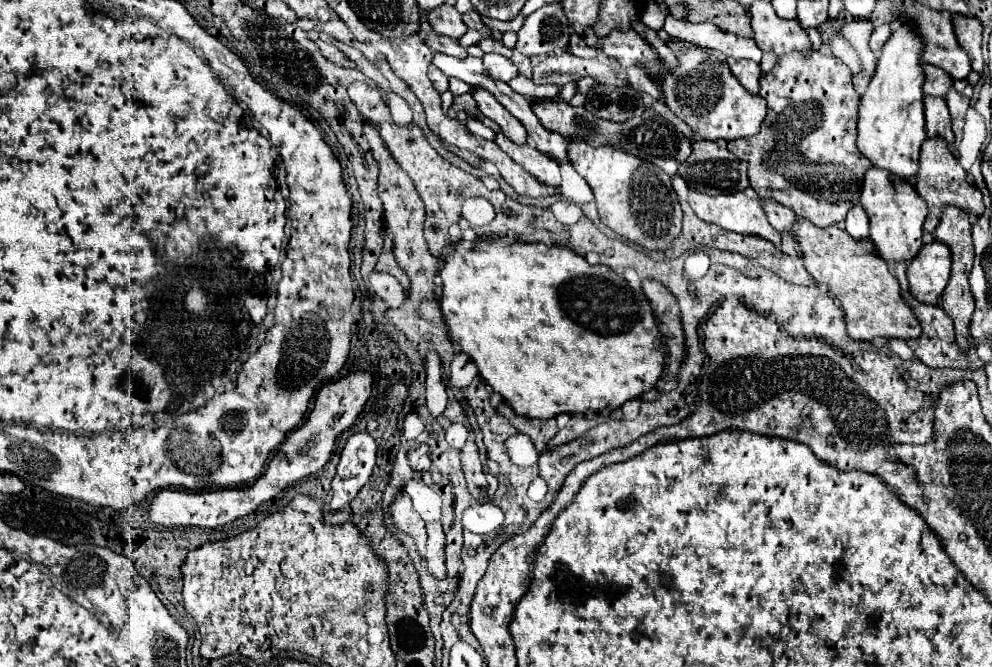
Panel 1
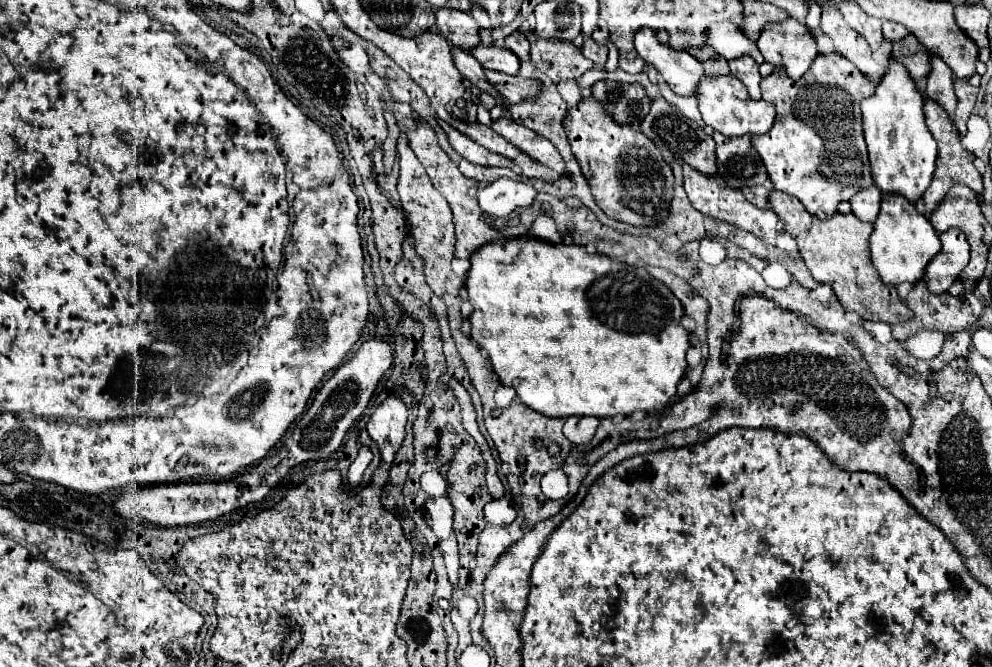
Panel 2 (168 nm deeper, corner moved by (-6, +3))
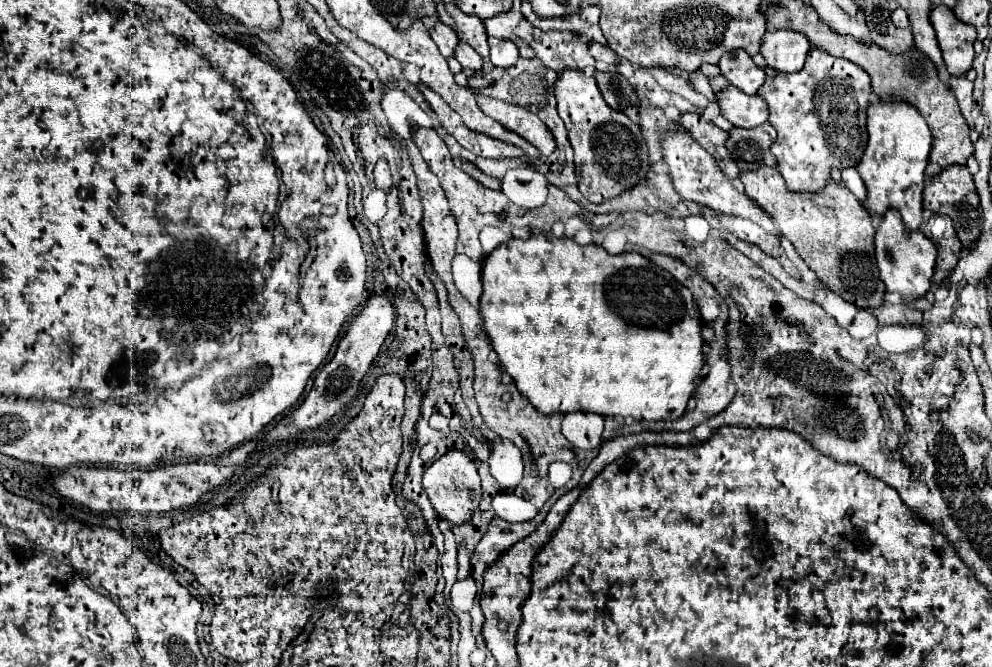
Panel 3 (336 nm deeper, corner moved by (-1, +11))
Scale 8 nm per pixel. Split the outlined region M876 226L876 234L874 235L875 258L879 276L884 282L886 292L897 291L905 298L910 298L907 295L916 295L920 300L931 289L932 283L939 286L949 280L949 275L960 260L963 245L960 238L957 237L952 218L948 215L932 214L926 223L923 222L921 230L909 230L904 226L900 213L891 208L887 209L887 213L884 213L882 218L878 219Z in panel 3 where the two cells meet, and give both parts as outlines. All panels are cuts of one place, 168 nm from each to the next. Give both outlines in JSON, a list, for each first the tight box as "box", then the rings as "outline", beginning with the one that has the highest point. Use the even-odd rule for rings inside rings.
[{"box":[874,209,937,299],"outline":[[[887,209],[876,223],[874,249],[879,276],[884,282],[886,292],[897,291],[905,298],[916,295],[918,299],[931,289],[931,280],[935,269],[937,249],[933,241],[924,236],[922,230],[909,230],[904,226],[900,213],[896,209]]]},{"box":[921,214,963,286],"outline":[[[932,214],[921,226],[922,233],[933,241],[937,249],[935,269],[931,282],[936,286],[949,280],[949,275],[960,260],[963,245],[957,237],[952,218],[943,214]]]}]

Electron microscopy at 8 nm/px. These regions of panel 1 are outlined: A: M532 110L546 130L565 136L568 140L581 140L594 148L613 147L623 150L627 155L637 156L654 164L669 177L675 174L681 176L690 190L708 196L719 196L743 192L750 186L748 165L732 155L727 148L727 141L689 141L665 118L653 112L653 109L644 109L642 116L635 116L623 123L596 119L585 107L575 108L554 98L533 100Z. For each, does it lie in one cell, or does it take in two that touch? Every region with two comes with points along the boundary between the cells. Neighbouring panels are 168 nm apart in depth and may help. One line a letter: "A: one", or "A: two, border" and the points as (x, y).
A: two, border (692, 141), (691, 151), (678, 166), (676, 173)

